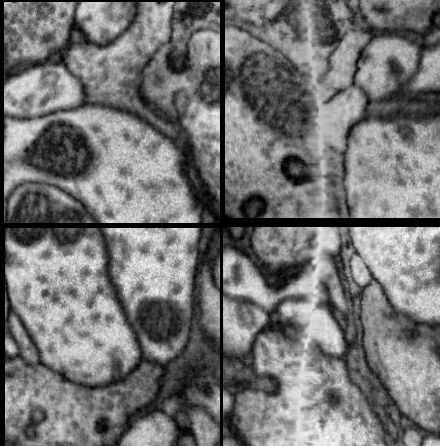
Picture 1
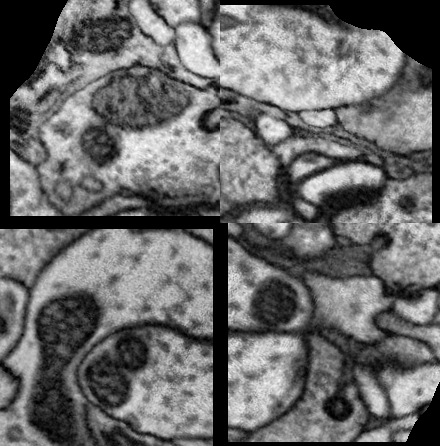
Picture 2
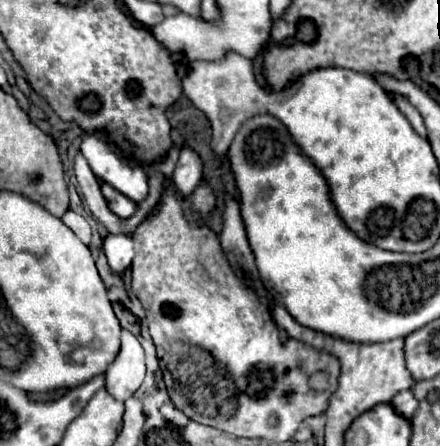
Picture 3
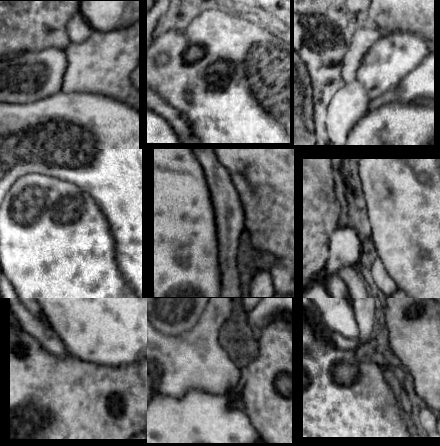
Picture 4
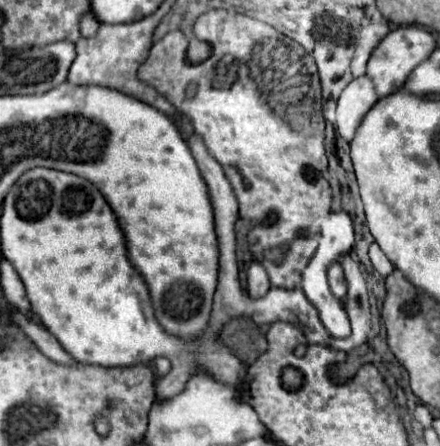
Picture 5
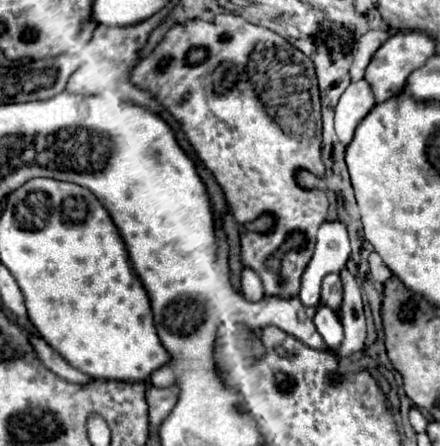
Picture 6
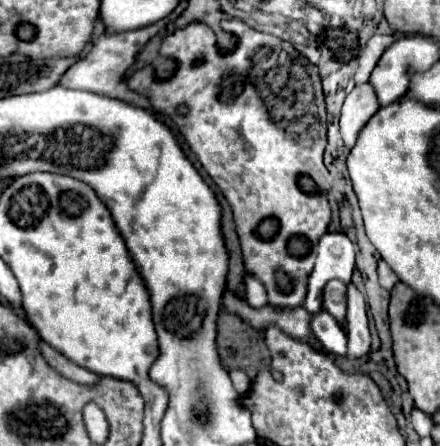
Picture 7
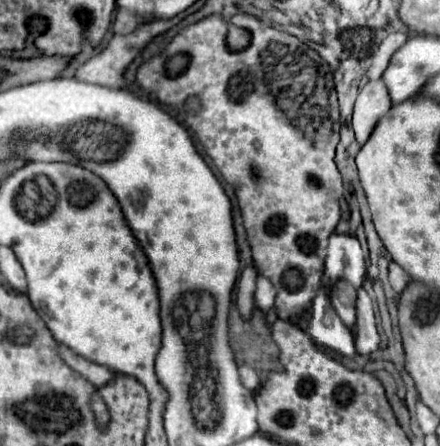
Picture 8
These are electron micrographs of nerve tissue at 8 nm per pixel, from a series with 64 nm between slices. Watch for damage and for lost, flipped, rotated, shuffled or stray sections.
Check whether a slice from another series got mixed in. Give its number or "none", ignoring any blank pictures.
none

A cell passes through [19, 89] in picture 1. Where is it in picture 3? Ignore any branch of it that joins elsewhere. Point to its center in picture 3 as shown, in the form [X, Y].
[433, 349]

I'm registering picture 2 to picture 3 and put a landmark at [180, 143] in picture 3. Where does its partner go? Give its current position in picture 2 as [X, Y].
[333, 238]

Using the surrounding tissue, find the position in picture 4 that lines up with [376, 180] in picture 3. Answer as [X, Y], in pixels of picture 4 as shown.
[63, 251]

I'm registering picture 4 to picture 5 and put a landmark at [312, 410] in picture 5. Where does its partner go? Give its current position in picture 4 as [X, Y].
[316, 409]

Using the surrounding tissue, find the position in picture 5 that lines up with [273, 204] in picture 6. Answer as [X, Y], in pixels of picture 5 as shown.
[278, 200]

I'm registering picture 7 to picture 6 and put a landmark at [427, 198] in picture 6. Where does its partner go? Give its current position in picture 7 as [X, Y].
[430, 203]

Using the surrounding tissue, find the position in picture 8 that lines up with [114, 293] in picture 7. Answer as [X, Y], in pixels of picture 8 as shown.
[121, 286]

